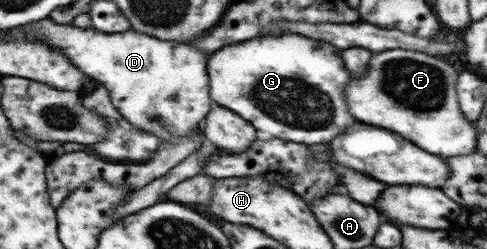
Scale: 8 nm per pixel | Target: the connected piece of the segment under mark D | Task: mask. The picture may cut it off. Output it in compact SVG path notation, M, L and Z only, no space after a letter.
M51 17L31 23L31 26L17 28L23 36L39 40L49 48L57 48L61 54L73 62L85 76L97 80L108 91L113 106L120 111L130 123L141 130L157 135L163 141L173 137L191 135L195 128L202 127L208 113L212 110L211 86L209 86L208 61L209 53L199 48L179 42L161 42L159 38L139 34L139 32L103 33L94 29L81 29L77 26L61 25L53 22Z

